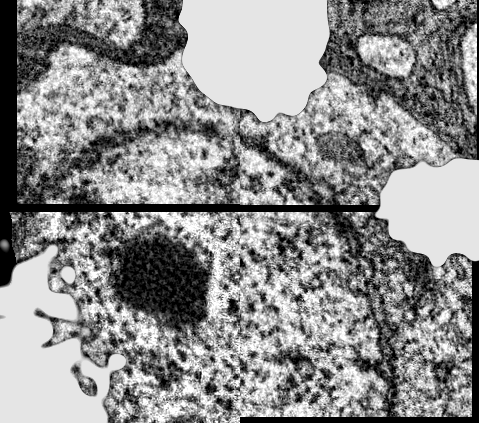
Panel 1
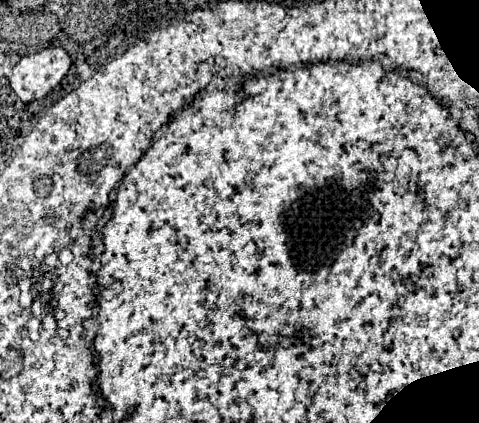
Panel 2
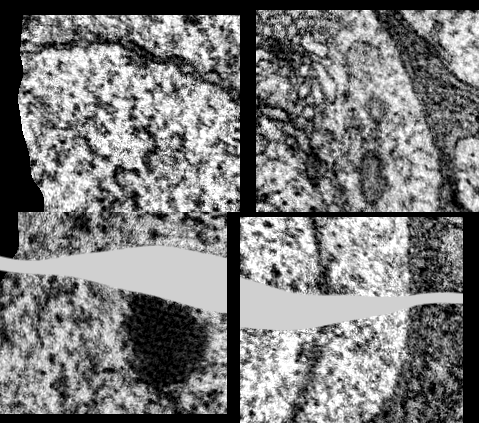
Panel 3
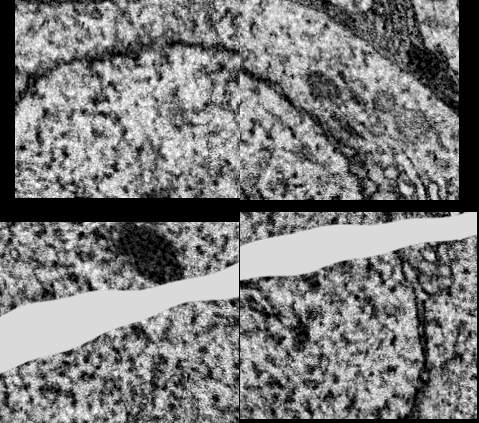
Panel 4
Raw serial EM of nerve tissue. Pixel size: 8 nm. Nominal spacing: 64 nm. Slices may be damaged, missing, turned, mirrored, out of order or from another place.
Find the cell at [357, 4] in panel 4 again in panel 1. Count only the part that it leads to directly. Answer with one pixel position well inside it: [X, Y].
[390, 56]

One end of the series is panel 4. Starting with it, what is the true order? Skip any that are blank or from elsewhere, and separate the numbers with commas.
4, 2, 3, 1

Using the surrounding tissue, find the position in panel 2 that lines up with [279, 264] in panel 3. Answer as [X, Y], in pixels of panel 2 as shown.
[219, 146]

